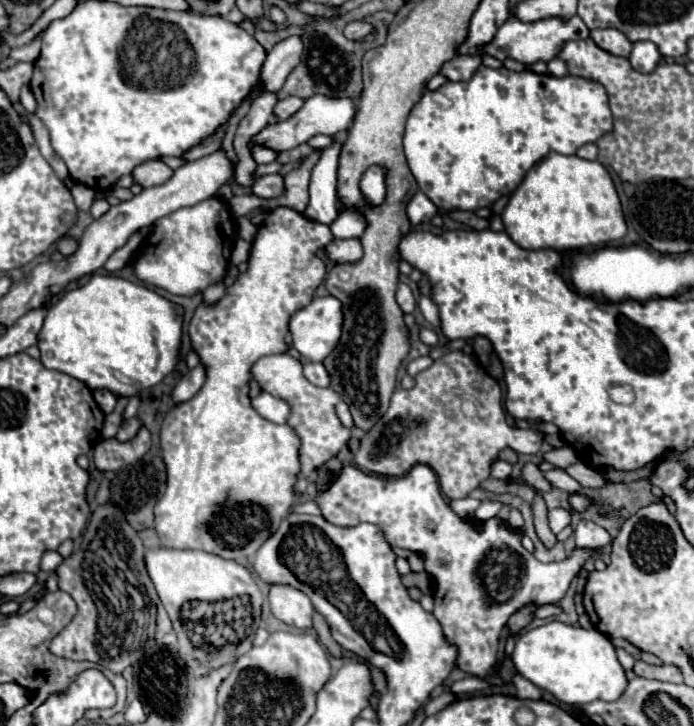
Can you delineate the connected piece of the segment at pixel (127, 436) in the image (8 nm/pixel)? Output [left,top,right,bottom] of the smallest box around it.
[116,417,142,441]

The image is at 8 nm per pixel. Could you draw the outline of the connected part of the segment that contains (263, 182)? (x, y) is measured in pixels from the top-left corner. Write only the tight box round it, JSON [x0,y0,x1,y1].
[254,175,284,199]

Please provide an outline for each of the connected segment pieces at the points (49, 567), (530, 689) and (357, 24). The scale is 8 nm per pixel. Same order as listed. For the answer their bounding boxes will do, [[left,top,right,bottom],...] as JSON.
[[40,551,62,571],[512,675,542,699],[344,21,372,41]]

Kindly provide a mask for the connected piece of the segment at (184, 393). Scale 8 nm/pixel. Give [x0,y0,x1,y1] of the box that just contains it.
[172,365,204,405]

